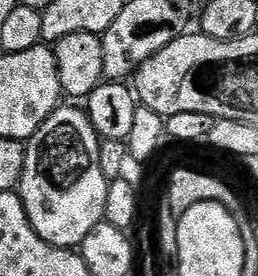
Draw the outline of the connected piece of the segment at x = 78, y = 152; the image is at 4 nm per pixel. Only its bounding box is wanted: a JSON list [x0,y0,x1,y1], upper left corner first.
[17,105,110,248]

